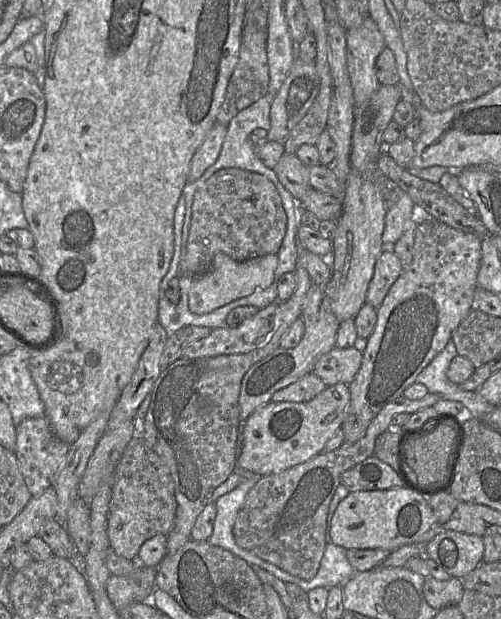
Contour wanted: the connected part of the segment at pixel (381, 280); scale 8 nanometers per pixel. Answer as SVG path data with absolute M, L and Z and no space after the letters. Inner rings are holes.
M385 247L376 261L366 294L366 302L377 309L403 270L403 264L392 247Z

